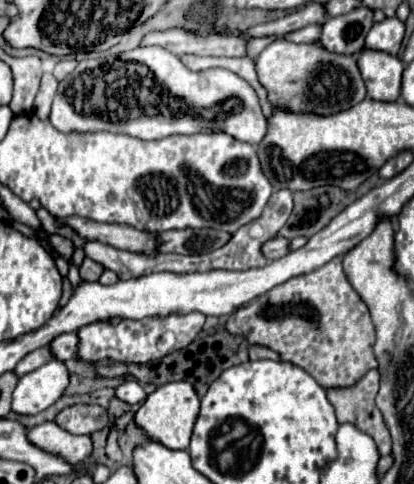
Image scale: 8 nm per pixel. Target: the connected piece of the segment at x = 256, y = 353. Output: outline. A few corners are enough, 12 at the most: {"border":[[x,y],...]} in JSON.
{"border":[[249,346],[251,360],[279,360],[273,350]]}

